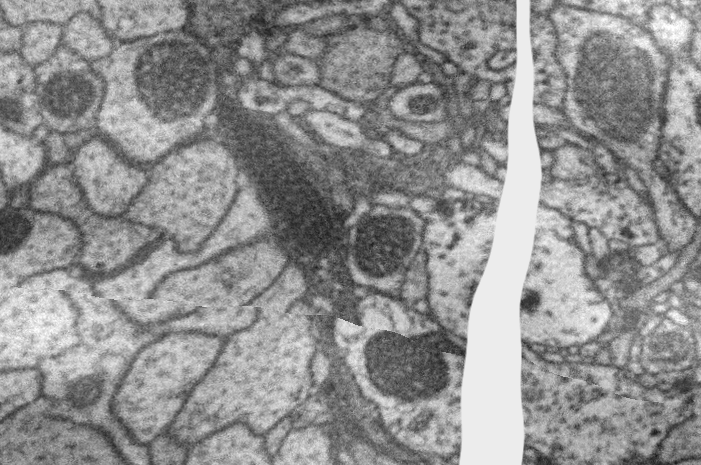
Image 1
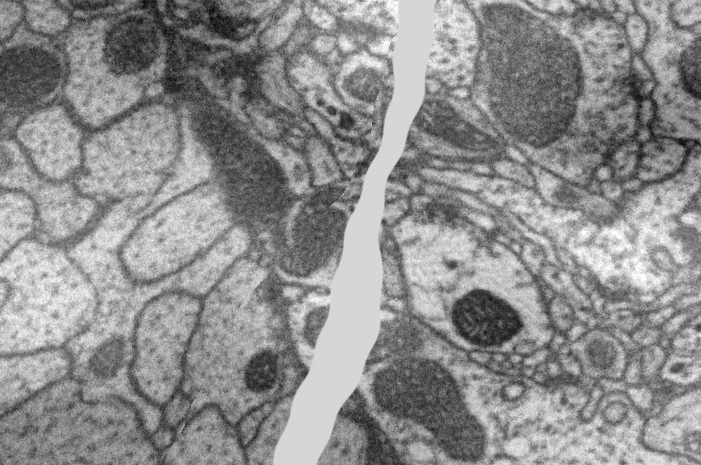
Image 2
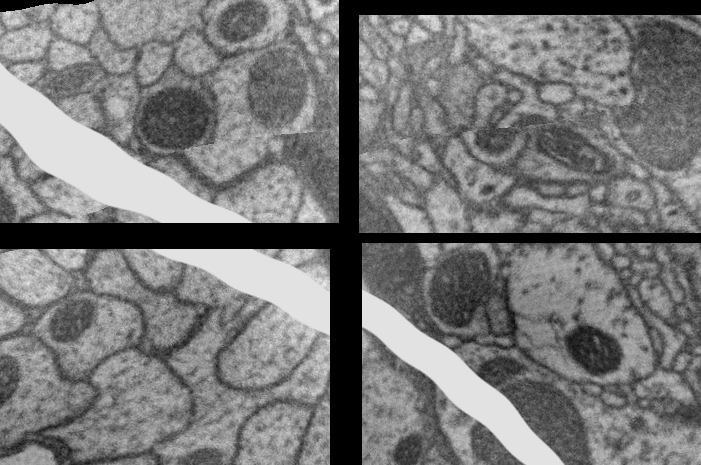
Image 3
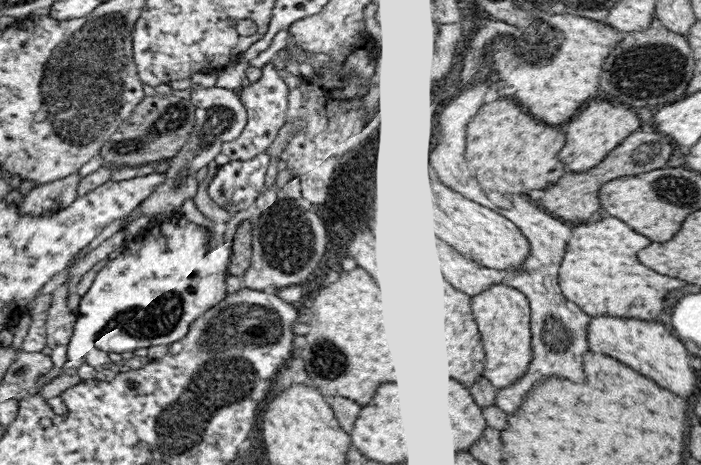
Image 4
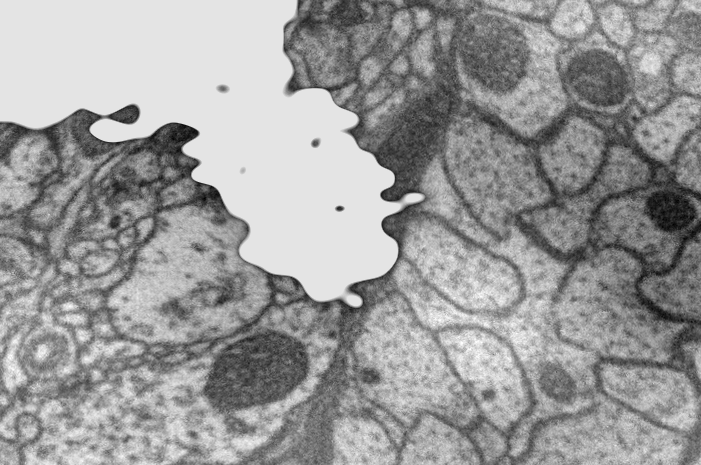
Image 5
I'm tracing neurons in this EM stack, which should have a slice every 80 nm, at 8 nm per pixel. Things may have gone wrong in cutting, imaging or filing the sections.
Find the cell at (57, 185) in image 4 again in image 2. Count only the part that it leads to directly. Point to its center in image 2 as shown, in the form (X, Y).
(552, 190)

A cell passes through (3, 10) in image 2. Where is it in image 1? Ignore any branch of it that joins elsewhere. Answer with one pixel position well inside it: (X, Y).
(41, 39)

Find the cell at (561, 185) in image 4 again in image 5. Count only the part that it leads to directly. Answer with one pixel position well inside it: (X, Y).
(566, 224)

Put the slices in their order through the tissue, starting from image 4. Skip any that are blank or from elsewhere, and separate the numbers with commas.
4, 2, 3, 5, 1

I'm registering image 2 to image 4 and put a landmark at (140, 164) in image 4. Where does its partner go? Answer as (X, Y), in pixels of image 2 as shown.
(476, 162)

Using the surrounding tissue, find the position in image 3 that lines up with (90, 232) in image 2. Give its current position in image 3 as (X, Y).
(195, 333)

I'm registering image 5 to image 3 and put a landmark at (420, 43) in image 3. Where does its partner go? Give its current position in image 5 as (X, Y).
(349, 0)

